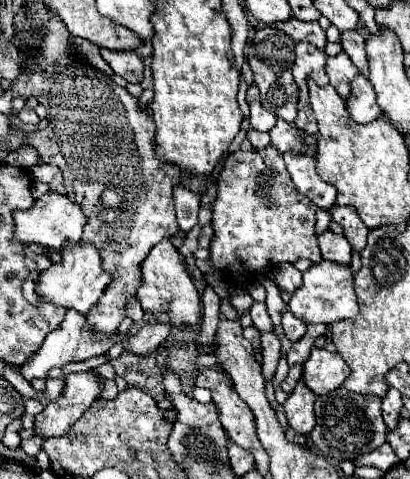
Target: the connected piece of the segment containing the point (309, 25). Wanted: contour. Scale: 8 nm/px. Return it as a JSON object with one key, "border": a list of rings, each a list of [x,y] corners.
{"border":[[[292,16],[286,22],[276,22],[274,26],[292,36],[294,42],[314,42],[318,48],[326,46],[326,32],[318,22],[302,22]]]}

